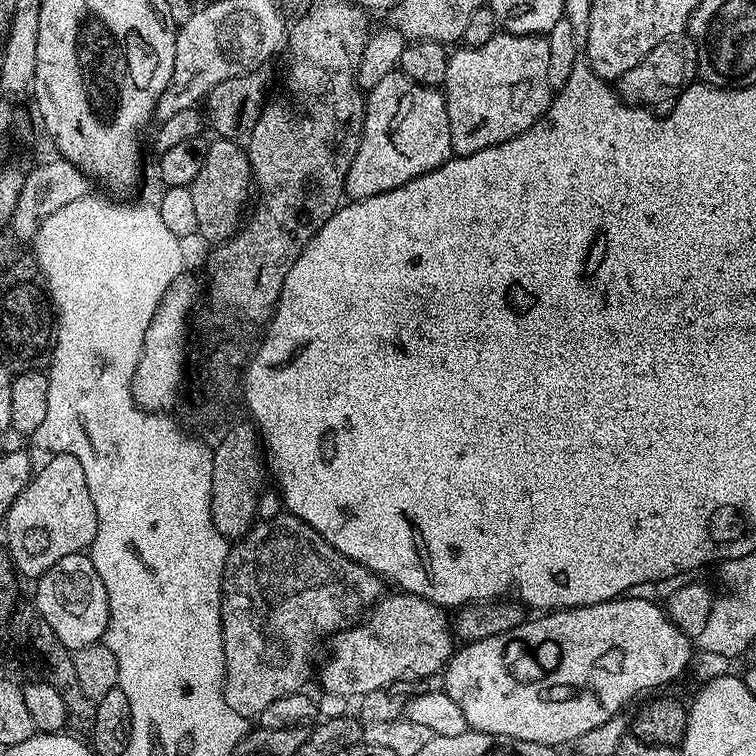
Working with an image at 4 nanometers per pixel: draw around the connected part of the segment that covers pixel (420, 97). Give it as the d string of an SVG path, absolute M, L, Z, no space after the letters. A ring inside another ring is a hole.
M397 70L386 74L386 78L382 78L382 82L378 82L378 86L367 93L364 101L364 129L360 135L360 145L346 174L344 191L352 200L386 194L386 190L394 190L422 174L441 168L453 156L450 114L446 110L443 91L436 86L414 82L404 72Z

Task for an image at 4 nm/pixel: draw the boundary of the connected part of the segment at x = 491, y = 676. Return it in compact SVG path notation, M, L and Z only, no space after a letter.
M627 594L606 602L598 602L581 608L561 608L540 614L537 620L525 619L523 624L514 626L514 630L506 630L502 634L494 634L490 638L473 640L465 643L461 650L453 651L452 659L448 661L444 674L444 691L454 698L454 702L466 714L466 722L473 732L485 732L486 734L502 734L506 738L522 738L522 742L538 742L553 746L571 745L579 736L587 734L593 726L599 726L602 722L610 722L610 718L621 715L624 707L635 698L639 692L648 692L651 688L660 688L671 680L676 680L684 672L684 667L689 664L694 656L694 644L689 636L682 634L678 626L669 618L667 611L660 608L656 600L643 600L630 597Z

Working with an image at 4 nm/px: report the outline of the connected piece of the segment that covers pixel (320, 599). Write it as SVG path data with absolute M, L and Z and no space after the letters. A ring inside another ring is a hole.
M283 514L276 516L273 520L261 519L253 523L248 529L247 536L241 536L228 549L226 566L224 567L224 577L220 587L220 617L222 618L222 638L224 639L224 697L226 706L234 710L234 714L245 718L256 718L270 702L278 698L286 698L286 694L294 694L305 687L304 683L308 679L313 679L314 668L312 672L312 655L316 652L316 643L325 636L331 637L333 634L357 623L371 609L372 605L380 599L382 595L382 581L375 572L371 572L366 566L346 558L334 546L330 546L321 536L312 529L309 524L302 522L297 516Z

